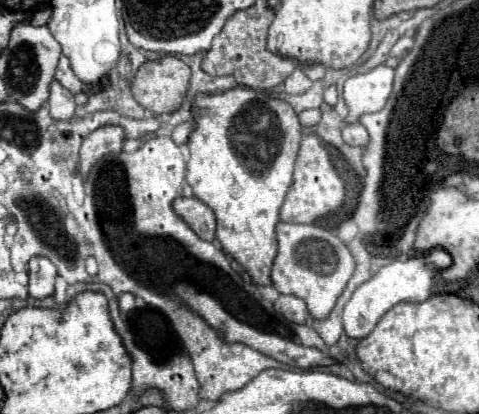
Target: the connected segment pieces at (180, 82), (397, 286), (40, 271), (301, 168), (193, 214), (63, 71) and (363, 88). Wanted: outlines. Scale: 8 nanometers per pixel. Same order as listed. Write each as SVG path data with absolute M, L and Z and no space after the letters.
M167 55L141 65L133 79L131 91L143 109L155 115L173 113L185 99L189 77L189 65L177 57Z
M431 249L419 257L411 257L407 261L393 261L385 267L381 267L369 281L365 281L363 285L359 285L353 293L353 297L347 301L345 309L343 309L343 327L347 331L349 337L353 339L363 339L367 337L373 327L377 325L377 321L397 303L401 301L425 301L431 295L431 285L433 285L433 277L447 269L453 263L453 259L449 257L447 251L443 249Z
M33 257L29 261L29 295L33 299L45 299L55 291L57 269L47 257Z
M315 133L305 135L303 141L301 141L301 149L299 149L299 155L297 155L293 179L295 179L295 183L293 183L291 191L287 193L287 199L281 207L281 221L313 223L319 217L335 213L345 201L345 183L337 175L335 167L331 165L329 153L323 147L321 137L315 135Z
M177 197L173 211L205 241L215 239L215 215L213 211L195 197Z
M63 55L61 61L59 61L55 79L57 79L65 89L69 89L73 95L77 95L77 93L83 91L83 83L81 83L81 81L75 77L75 73L71 71L71 67L69 67L69 59L67 59L65 55Z
M379 65L367 73L355 75L345 83L345 103L349 107L349 123L361 115L381 111L393 89L393 69Z

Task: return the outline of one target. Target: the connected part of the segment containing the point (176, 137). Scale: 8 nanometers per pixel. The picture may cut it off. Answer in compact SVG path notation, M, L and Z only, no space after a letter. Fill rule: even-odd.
M185 121L185 123L181 123L181 125L177 125L177 127L173 129L171 139L173 139L177 145L183 145L183 143L189 141L189 135L193 133L193 129L195 129L195 121Z

